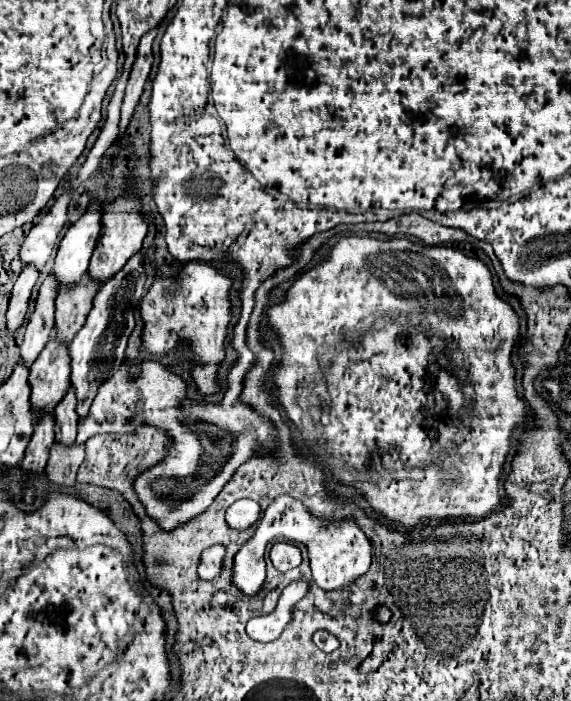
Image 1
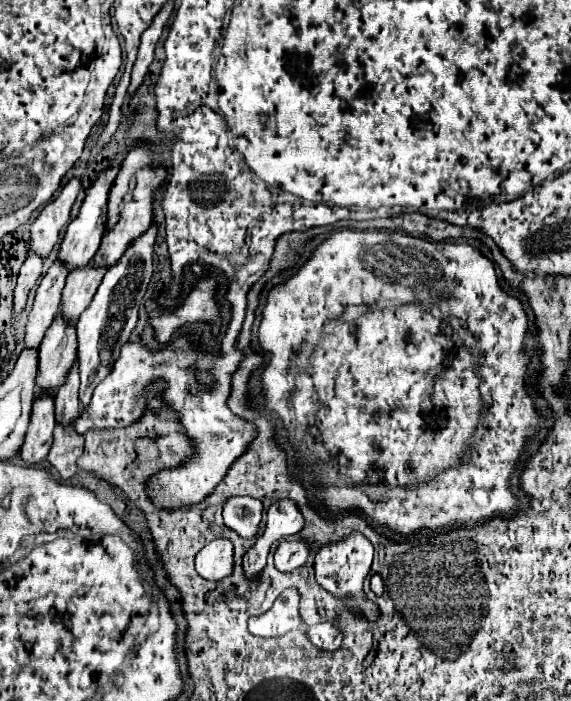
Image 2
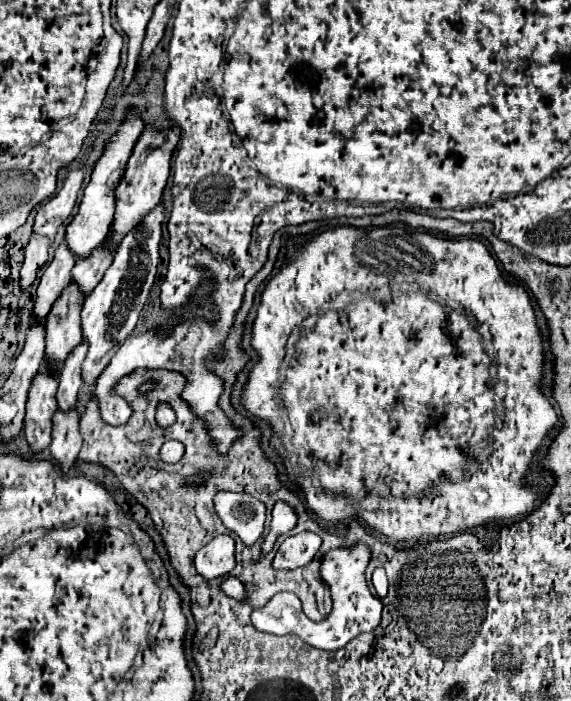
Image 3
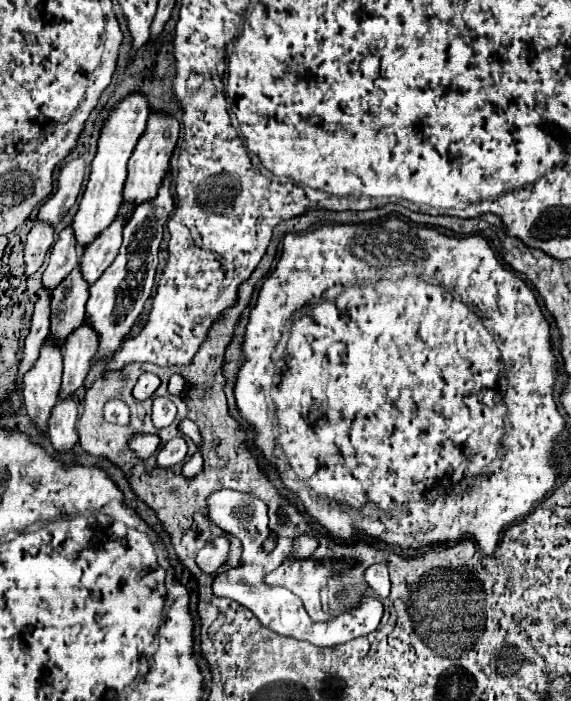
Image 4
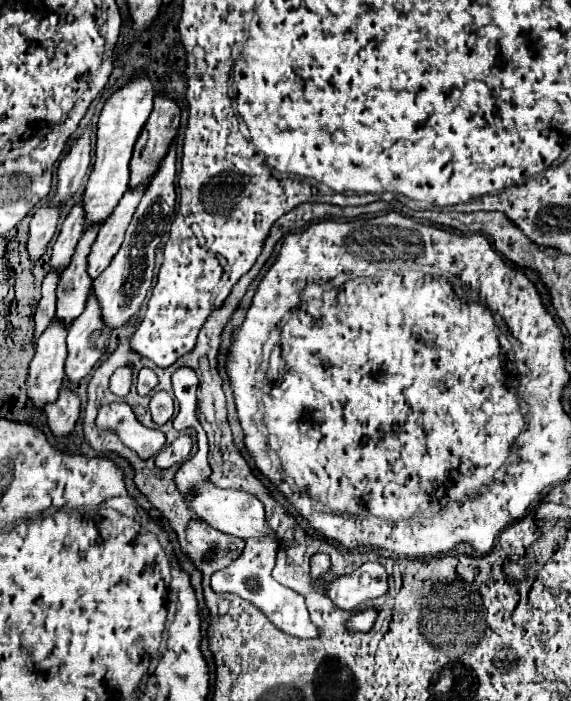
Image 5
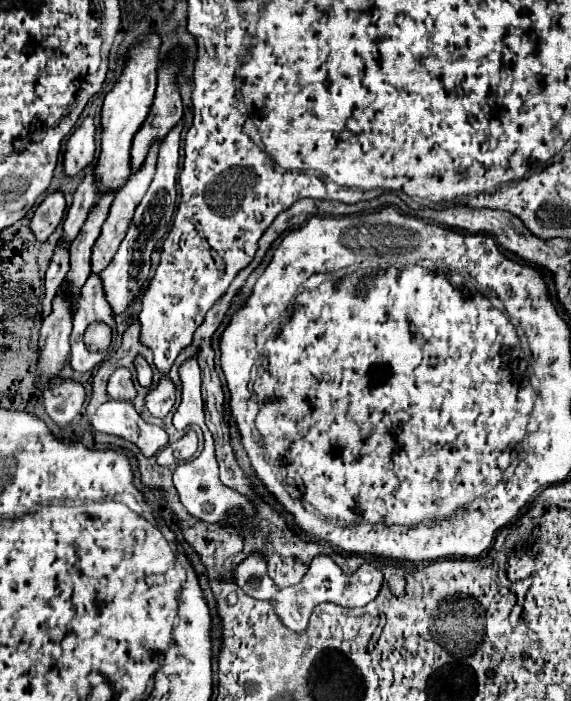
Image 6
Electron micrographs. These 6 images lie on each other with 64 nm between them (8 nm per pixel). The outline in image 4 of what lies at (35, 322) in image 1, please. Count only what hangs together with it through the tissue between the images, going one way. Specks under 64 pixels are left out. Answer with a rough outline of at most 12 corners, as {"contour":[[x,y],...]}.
{"contour":[[70,226],[52,246],[42,288],[52,290],[78,266]]}

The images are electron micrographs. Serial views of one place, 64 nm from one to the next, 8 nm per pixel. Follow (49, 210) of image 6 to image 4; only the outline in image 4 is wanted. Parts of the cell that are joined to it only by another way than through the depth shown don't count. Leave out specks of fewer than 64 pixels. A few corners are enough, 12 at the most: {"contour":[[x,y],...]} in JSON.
{"contour":[[34,224],[24,260],[26,278],[38,272],[54,244],[54,230]]}

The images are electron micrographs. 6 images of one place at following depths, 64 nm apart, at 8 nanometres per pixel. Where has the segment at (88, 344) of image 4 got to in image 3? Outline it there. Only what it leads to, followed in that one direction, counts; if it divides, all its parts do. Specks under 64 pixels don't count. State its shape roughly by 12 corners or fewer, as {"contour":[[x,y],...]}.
{"contour":[[84,342],[58,376],[58,410],[76,408]]}

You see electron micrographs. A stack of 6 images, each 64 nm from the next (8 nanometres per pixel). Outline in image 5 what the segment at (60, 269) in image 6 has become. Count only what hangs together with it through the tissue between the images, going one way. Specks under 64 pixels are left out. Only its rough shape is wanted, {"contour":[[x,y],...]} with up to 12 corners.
{"contour":[[46,274],[34,314],[32,344],[54,318],[58,276]]}

